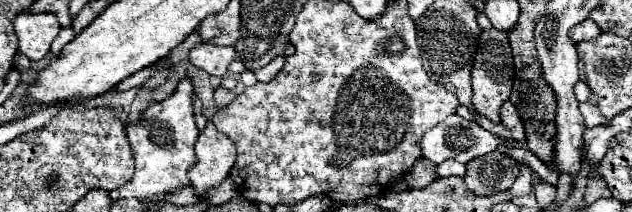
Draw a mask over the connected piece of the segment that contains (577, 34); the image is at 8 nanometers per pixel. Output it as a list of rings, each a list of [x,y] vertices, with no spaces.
[[[582,20],[580,24],[576,24],[572,30],[570,30],[570,38],[574,40],[574,42],[582,42],[582,40],[592,40],[592,38],[596,38],[598,34],[600,34],[602,30],[600,30],[600,26],[594,22],[594,20]]]

